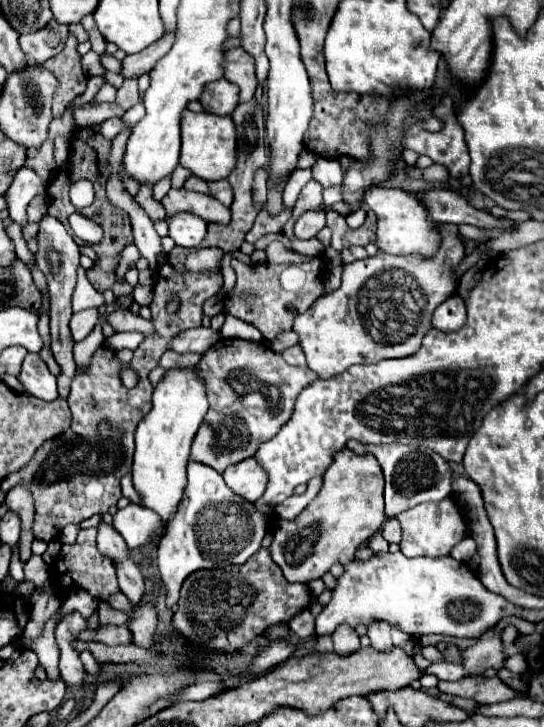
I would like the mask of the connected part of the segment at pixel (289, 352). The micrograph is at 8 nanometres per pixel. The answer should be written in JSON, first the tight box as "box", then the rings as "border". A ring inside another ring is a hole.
{"box":[280,346,306,366],"border":[[[290,346],[290,348],[284,348],[280,352],[280,356],[290,364],[290,366],[306,366],[306,358],[304,358],[304,352],[300,350],[300,346]]]}

